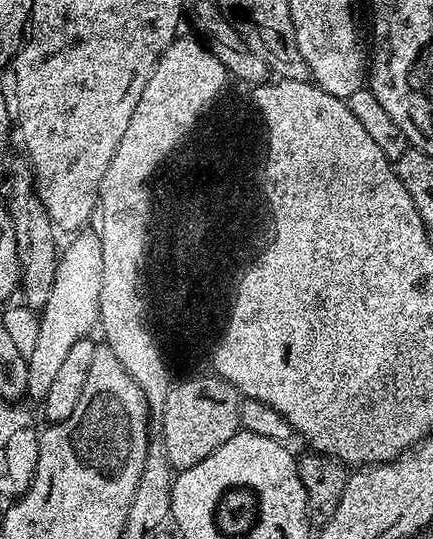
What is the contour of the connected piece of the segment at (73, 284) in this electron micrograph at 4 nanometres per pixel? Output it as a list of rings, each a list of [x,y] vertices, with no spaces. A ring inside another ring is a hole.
[[[78,231],[66,248],[64,245],[57,261],[51,298],[47,298],[47,306],[40,309],[39,342],[35,342],[35,350],[27,354],[27,396],[30,401],[44,401],[47,390],[51,390],[51,382],[55,382],[71,346],[86,339],[90,335],[89,331],[98,327],[99,290],[103,286],[103,250],[100,235],[96,231],[89,231]]]

